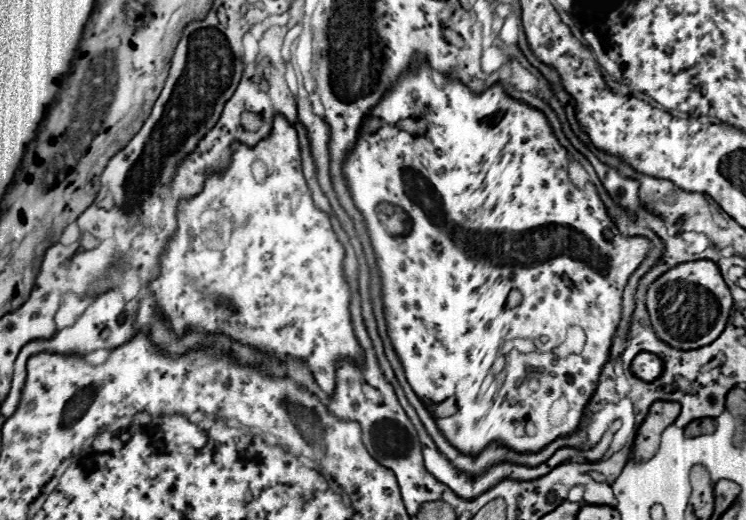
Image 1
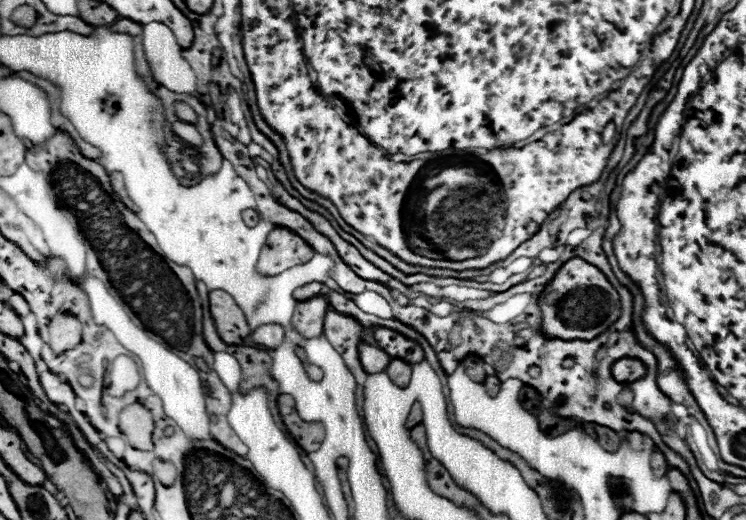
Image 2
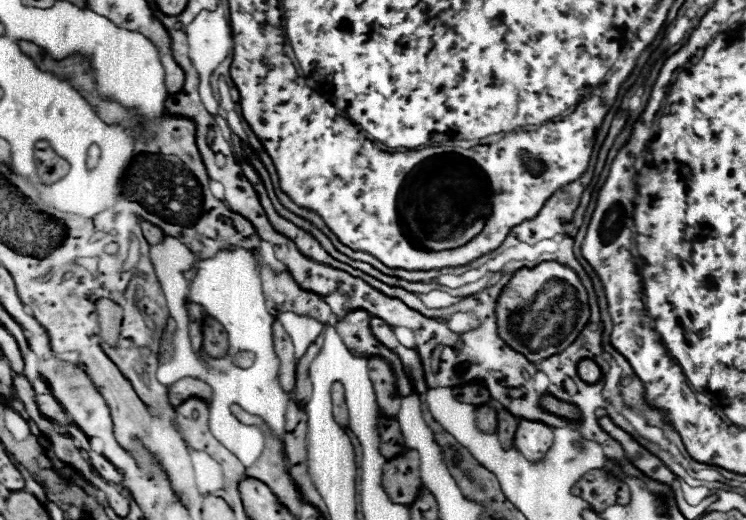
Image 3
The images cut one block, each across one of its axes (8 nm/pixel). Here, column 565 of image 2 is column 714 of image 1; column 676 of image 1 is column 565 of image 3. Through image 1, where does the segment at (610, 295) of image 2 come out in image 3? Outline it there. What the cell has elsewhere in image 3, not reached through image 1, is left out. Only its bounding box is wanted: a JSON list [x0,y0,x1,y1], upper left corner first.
[496,262,590,362]

